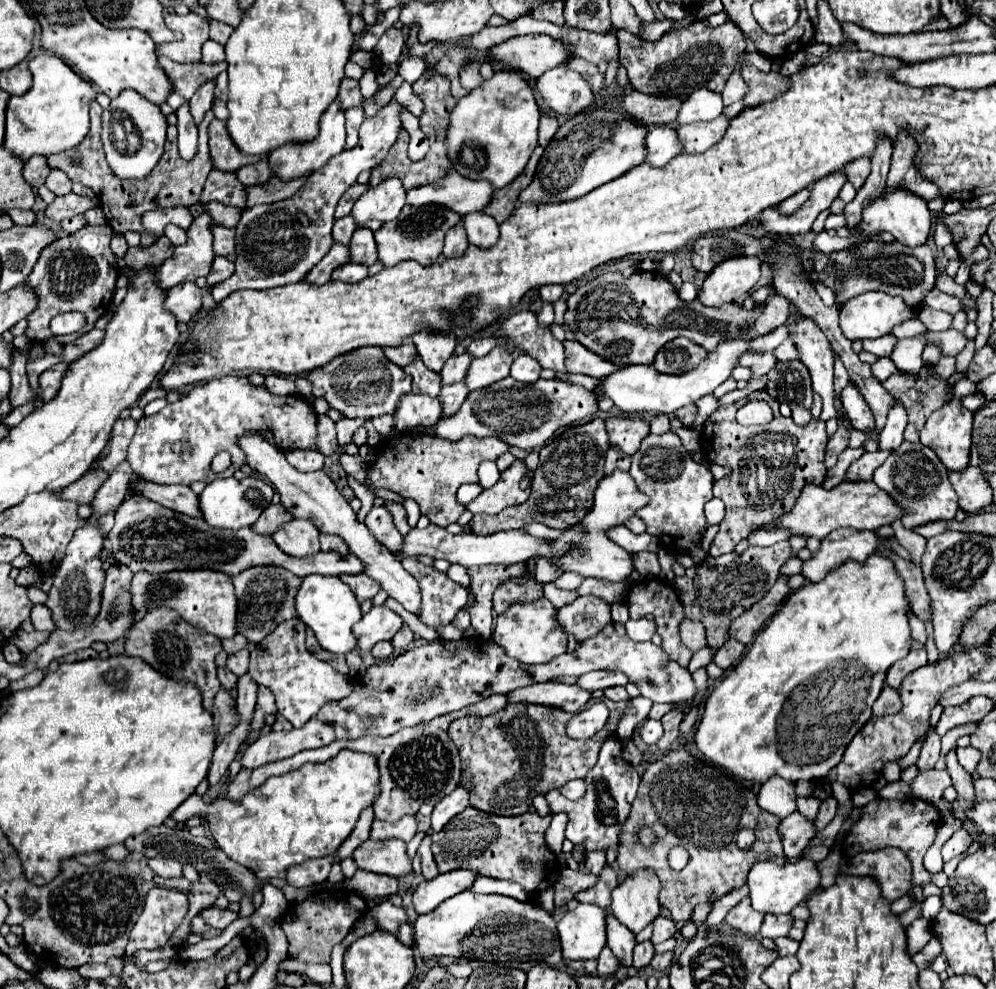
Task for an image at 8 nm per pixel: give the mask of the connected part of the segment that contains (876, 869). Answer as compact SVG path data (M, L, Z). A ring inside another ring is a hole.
M887 847L873 853L859 853L849 865L843 863L843 867L843 871L865 873L865 877L875 879L881 889L881 897L887 901L895 901L909 891L911 865L901 849Z

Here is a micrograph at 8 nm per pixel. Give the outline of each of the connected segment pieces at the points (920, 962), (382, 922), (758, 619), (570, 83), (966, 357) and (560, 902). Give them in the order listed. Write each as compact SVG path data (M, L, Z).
M933 937L933 939L913 957L913 961L915 961L915 965L917 965L919 969L927 969L927 965L933 963L933 959L935 959L939 953L941 953L941 943Z
M383 901L381 905L377 905L371 915L377 919L379 929L389 931L389 933L397 933L401 923L407 923L407 913L403 907L395 907L389 901Z
M779 577L777 583L773 585L773 589L761 601L757 601L749 611L745 611L741 617L737 617L731 623L731 627L729 627L731 637L741 641L743 645L749 645L753 641L753 637L763 629L767 619L781 607L781 603L787 599L787 595L789 595L787 579Z
M565 67L547 71L537 79L537 91L545 105L557 115L581 113L595 101L591 85L577 73Z
M971 339L971 341L965 345L965 349L957 355L957 371L965 371L965 369L969 367L969 363L971 363L971 359L973 359L973 353L975 353L975 341Z
M563 869L559 873L559 877L557 877L557 883L555 883L555 889L557 889L555 907L559 909L559 907L567 905L575 897L575 893L595 885L595 881L597 881L597 877L593 873L581 873L581 871L573 871L573 869Z

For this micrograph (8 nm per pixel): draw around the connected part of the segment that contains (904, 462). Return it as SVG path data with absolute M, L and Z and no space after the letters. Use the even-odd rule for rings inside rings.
M903 441L901 447L891 451L887 461L875 471L873 481L879 489L887 491L903 509L909 509L909 513L901 519L905 529L913 529L921 523L937 519L953 519L959 509L957 493L953 491L947 477L947 467L941 463L933 449L921 443Z

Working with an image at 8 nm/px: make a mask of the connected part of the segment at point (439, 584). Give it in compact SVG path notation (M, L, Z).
M417 557L403 559L401 565L417 579L421 587L423 605L421 605L419 619L425 625L429 627L447 625L453 621L457 611L467 605L467 597L469 597L467 589L451 581L447 573L441 573L435 567L427 567L419 563Z

